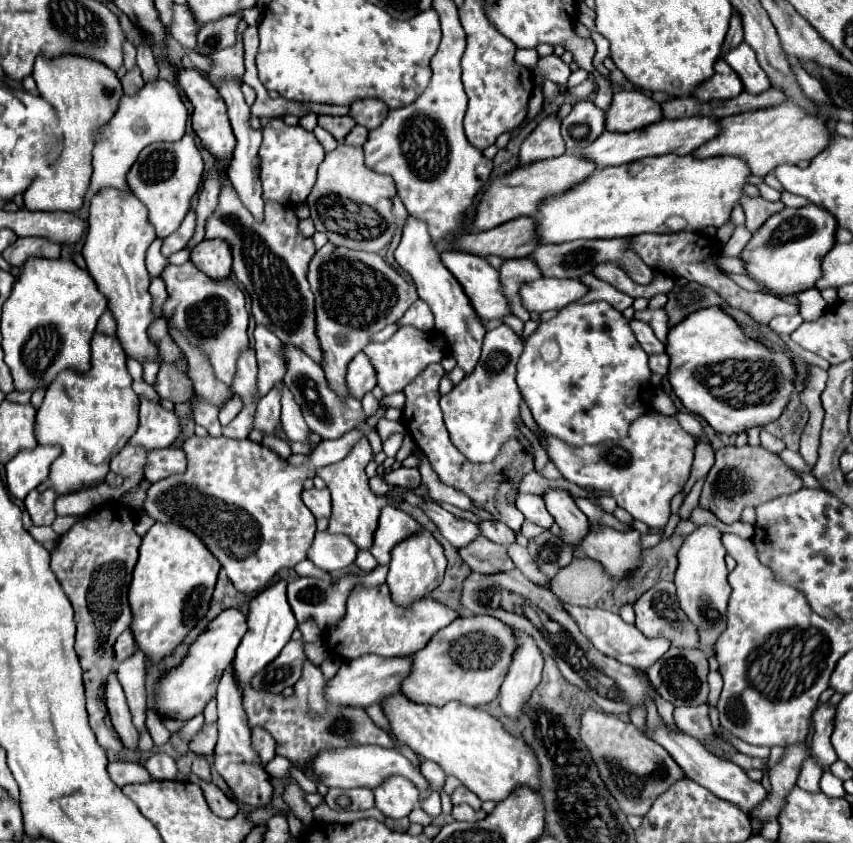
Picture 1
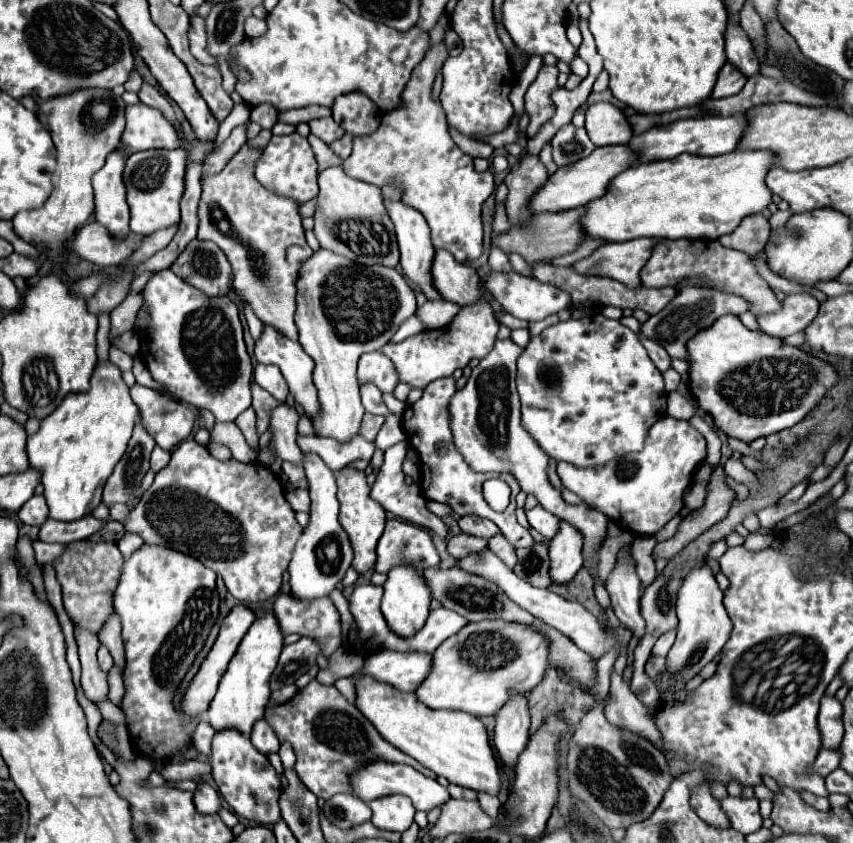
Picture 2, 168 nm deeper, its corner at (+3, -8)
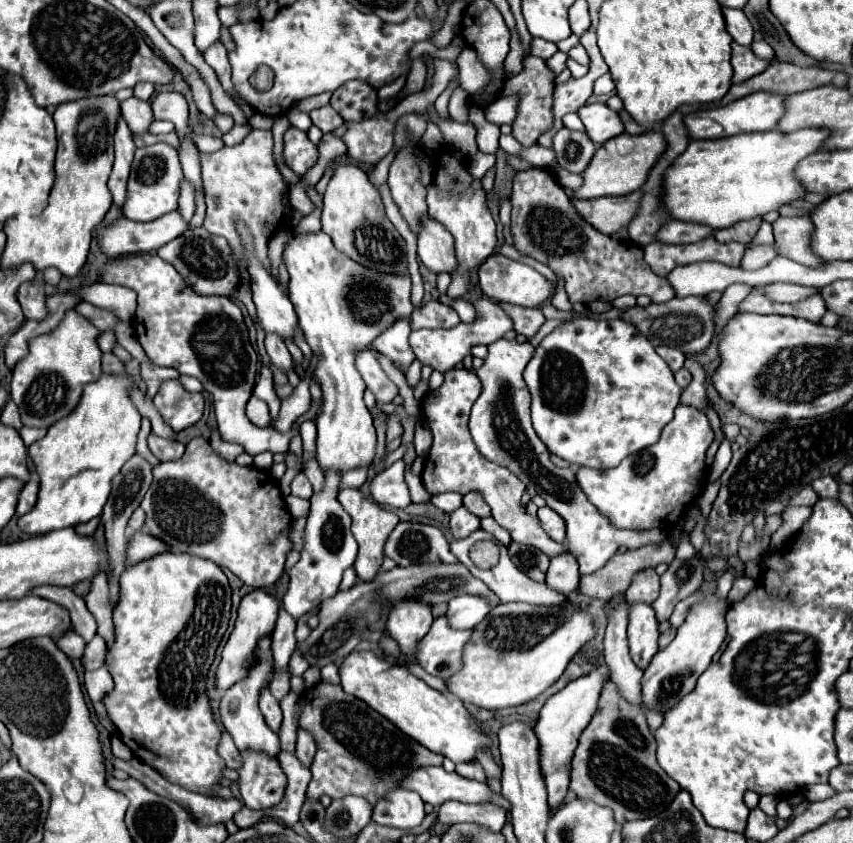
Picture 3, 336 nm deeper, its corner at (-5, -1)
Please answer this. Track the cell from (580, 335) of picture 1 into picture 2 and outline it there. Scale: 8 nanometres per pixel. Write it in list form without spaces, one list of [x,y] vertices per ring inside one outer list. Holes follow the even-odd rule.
[[[601,314],[585,316],[585,318],[579,318],[579,320],[571,318],[567,322],[559,322],[555,326],[549,326],[547,330],[543,330],[539,336],[531,338],[529,344],[525,346],[523,354],[517,360],[517,390],[519,390],[519,396],[521,396],[521,424],[523,424],[523,428],[533,436],[533,440],[539,444],[539,448],[547,456],[555,458],[557,462],[563,460],[563,462],[569,462],[569,464],[579,466],[579,468],[603,466],[617,456],[625,456],[629,452],[639,452],[643,448],[643,442],[645,442],[649,428],[661,416],[665,416],[665,408],[667,408],[667,394],[665,394],[665,388],[663,388],[663,376],[655,368],[655,364],[649,360],[643,344],[639,342],[639,336],[633,330],[625,328],[619,320],[609,320]]]

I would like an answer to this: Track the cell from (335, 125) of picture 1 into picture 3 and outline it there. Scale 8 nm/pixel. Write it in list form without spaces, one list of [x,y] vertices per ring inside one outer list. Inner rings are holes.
[[[325,105],[321,109],[315,109],[309,113],[311,115],[311,121],[313,125],[317,125],[323,133],[331,133],[335,131],[337,127],[341,127],[345,121],[341,119],[341,115],[337,111],[333,111],[331,105]]]

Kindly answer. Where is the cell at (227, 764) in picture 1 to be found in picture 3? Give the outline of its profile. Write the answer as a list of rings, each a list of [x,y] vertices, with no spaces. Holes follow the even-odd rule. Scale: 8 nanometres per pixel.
[[[239,751],[241,767],[239,773],[239,791],[243,803],[249,809],[269,809],[275,807],[287,787],[285,771],[281,769],[277,757],[269,757],[263,751]]]

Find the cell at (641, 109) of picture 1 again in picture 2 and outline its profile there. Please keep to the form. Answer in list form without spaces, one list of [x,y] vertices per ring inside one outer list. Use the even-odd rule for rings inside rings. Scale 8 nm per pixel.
[[[597,102],[585,110],[585,130],[595,146],[627,144],[633,136],[621,108],[609,102]]]

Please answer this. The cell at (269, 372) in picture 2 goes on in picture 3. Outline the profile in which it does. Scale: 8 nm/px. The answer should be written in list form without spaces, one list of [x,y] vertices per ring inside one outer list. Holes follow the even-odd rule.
[[[269,335],[269,337],[265,339],[265,349],[267,349],[267,355],[271,357],[271,363],[273,363],[277,369],[281,369],[285,375],[287,375],[289,371],[293,371],[293,357],[291,357],[289,349],[285,347],[285,343],[283,343],[279,337]]]

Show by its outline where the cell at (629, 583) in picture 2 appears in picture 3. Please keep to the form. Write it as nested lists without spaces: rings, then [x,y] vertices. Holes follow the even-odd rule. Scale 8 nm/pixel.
[[[631,603],[629,605],[629,647],[631,659],[639,669],[647,669],[649,661],[657,653],[657,619],[655,611],[647,603]]]

